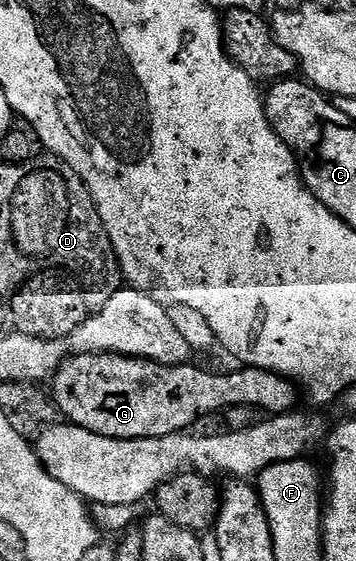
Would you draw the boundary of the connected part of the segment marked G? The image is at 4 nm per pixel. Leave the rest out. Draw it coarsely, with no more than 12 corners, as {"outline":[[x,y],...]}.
{"outline":[[70,355],[52,377],[68,423],[163,438],[249,404],[292,412],[299,388],[265,368],[204,372]]}

